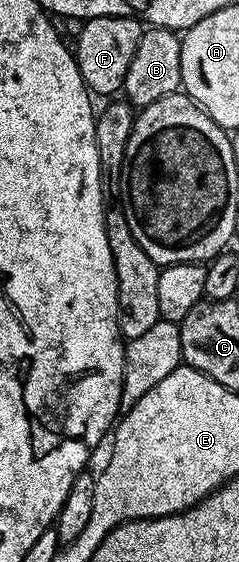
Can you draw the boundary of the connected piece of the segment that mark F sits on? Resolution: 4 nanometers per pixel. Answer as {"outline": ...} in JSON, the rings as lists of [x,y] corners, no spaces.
{"outline":[[[96,16],[82,23],[81,31],[75,37],[75,55],[79,74],[90,93],[97,95],[98,92],[109,98],[124,89],[127,70],[131,58],[135,58],[142,31],[142,21],[133,16]]]}

